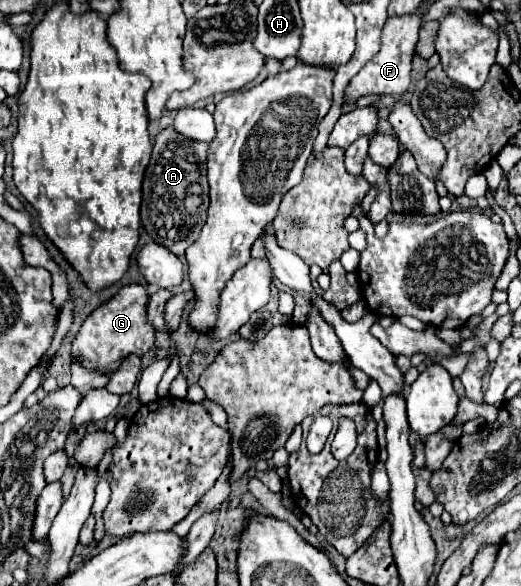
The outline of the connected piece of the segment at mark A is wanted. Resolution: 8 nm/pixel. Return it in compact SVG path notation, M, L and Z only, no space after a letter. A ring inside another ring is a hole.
M171 128L161 130L155 136L153 156L143 180L143 228L157 244L169 248L175 256L183 256L185 250L199 238L199 232L207 218L207 208L207 144L183 138Z

